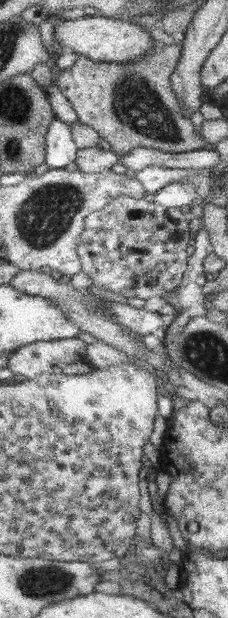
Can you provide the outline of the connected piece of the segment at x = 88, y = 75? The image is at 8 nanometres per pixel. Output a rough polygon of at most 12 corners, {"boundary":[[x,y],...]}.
{"boundary":[[182,44],[78,57],[54,84],[120,157],[209,148],[172,76]]}

